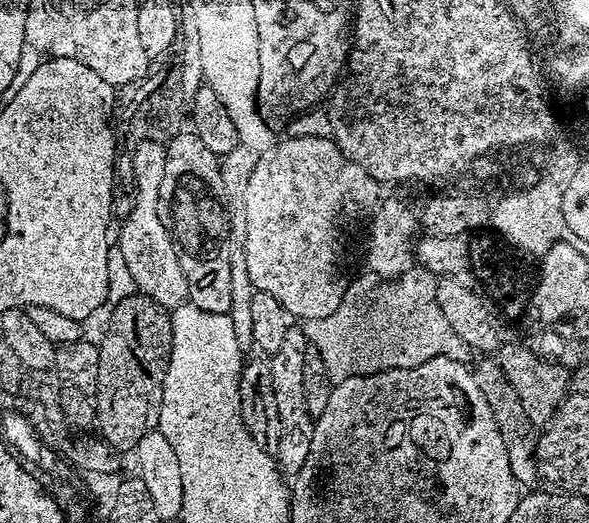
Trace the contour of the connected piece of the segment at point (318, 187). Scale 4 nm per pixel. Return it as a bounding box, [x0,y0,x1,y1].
[243,134,383,320]

